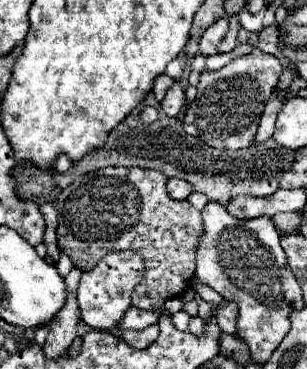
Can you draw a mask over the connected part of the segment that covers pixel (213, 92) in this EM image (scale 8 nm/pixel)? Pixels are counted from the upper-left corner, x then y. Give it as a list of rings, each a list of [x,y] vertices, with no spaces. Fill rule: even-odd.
[[[238,32],[238,44],[254,44],[254,52],[248,56],[234,58],[230,64],[226,64],[220,70],[204,70],[198,82],[198,94],[196,100],[188,106],[184,116],[184,130],[190,136],[196,136],[204,140],[206,144],[218,148],[218,150],[240,150],[254,144],[260,116],[264,112],[264,106],[268,102],[268,96],[272,94],[280,74],[282,66],[278,58],[264,54],[258,48],[258,34],[256,32]]]

